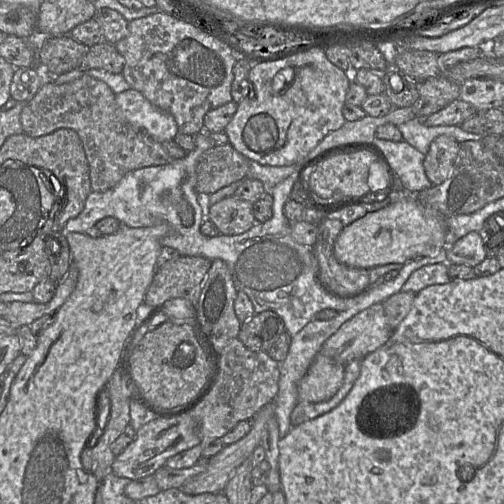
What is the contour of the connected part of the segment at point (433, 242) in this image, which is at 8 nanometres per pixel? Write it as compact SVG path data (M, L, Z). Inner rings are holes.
M408 195L345 226L334 242L333 253L346 266L371 269L444 254L446 247L446 217Z

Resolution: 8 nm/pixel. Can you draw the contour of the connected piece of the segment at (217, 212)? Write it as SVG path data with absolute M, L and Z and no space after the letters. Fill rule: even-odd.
M234 195L210 206L208 219L218 227L222 235L241 234L256 223L253 203Z

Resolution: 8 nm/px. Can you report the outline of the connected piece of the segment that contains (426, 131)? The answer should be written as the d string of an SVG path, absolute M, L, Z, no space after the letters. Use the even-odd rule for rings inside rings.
M419 118L406 121L397 127L403 140L423 154L428 152L431 142L439 135L450 136L459 143L470 140L481 141L483 137L464 131L460 125L427 126Z

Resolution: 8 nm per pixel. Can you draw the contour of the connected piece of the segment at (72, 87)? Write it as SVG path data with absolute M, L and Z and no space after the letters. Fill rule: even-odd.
M86 73L70 83L46 83L24 104L20 116L23 132L31 137L41 137L61 128L74 130L85 151L91 189L96 192L104 192L114 187L133 170L171 163L174 159L161 143L120 120L115 96L106 83Z

